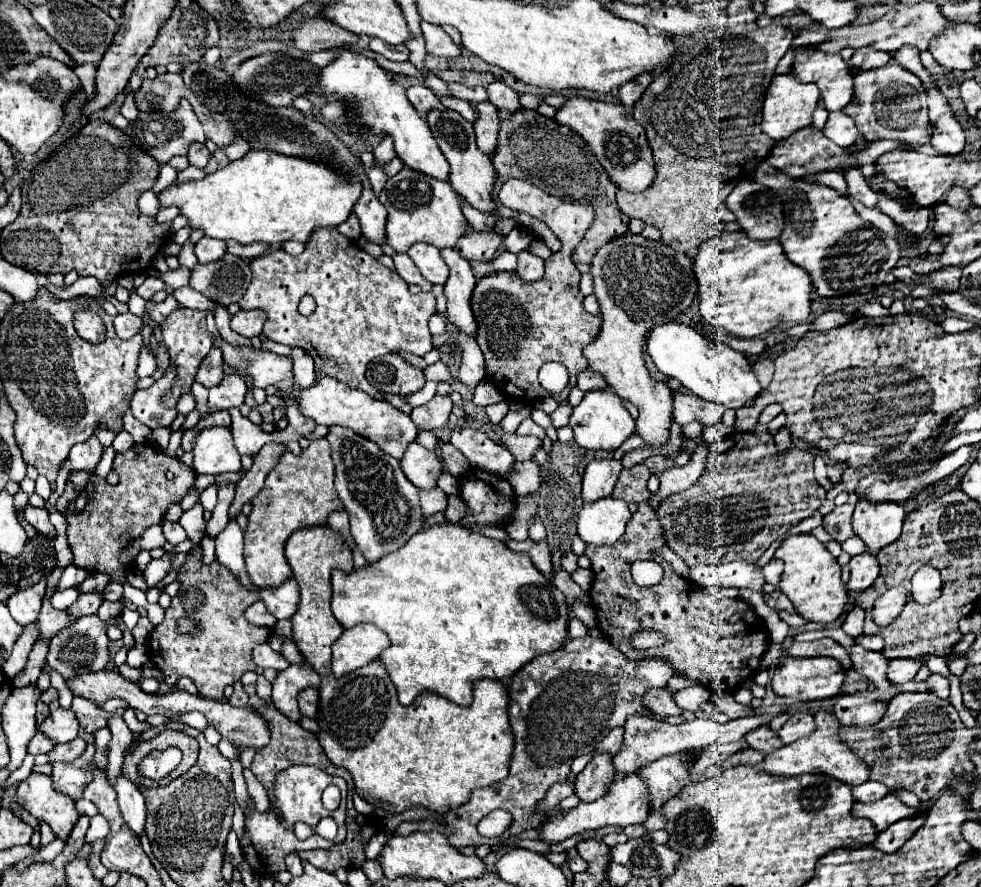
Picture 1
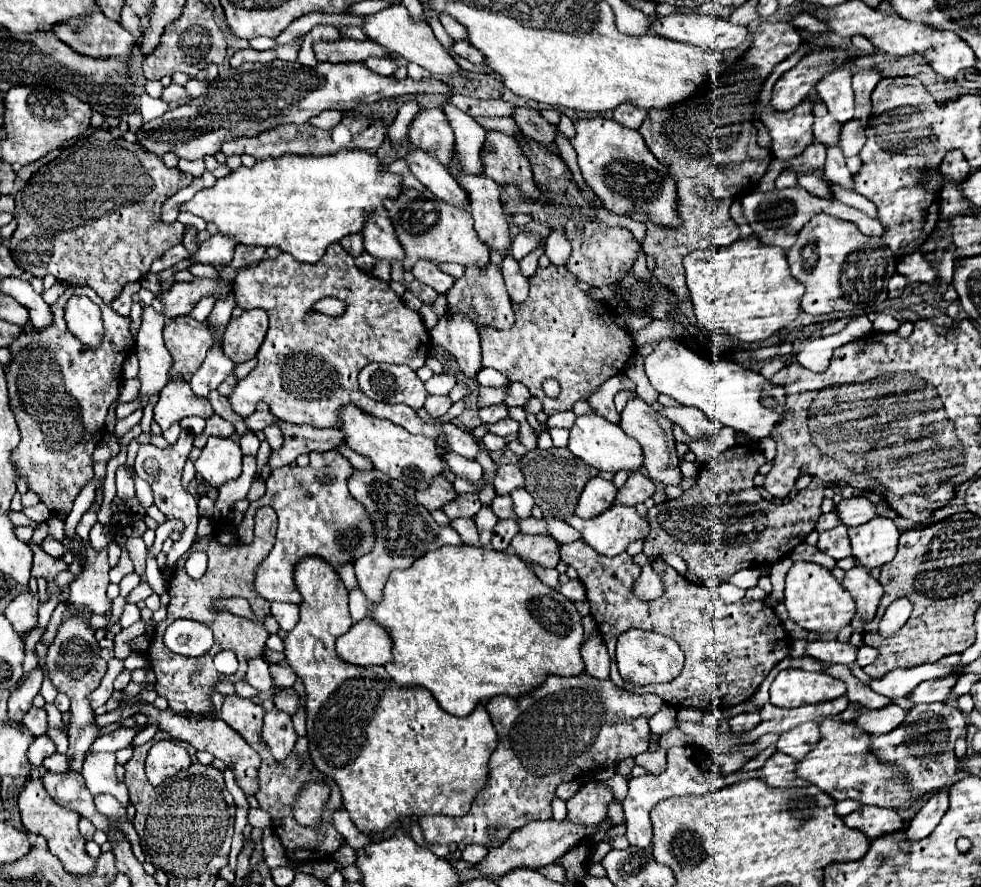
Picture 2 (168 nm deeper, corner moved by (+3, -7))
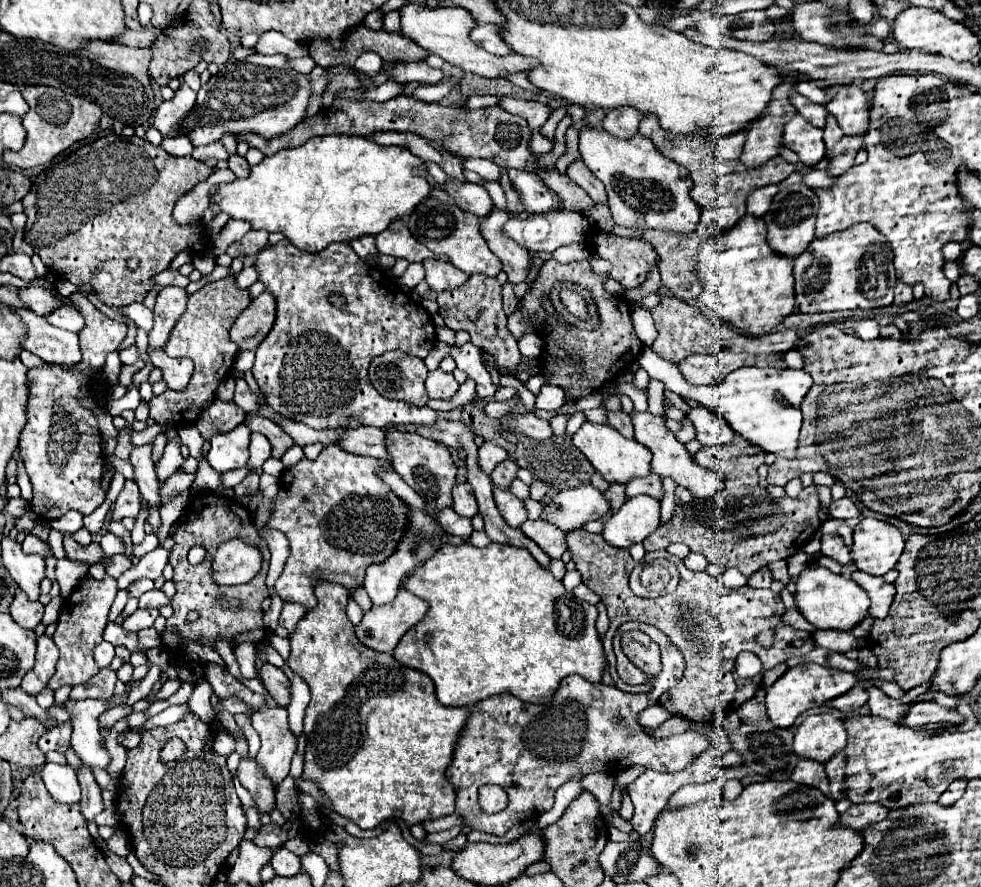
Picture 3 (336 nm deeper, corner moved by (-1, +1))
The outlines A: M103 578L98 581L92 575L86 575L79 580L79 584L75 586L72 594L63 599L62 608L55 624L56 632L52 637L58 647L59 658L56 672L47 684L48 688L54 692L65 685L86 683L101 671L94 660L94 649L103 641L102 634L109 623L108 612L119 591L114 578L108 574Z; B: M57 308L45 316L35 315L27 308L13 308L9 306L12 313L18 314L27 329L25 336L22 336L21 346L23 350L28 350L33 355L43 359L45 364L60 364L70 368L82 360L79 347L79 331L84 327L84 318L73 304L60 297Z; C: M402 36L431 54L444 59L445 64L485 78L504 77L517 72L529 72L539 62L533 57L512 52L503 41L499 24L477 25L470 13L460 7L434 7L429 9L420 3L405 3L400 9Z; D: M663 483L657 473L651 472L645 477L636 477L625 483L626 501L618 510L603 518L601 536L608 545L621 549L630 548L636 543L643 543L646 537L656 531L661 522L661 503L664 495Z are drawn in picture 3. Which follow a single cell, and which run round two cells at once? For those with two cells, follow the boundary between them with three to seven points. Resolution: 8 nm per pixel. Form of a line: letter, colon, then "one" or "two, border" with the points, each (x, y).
A: one
B: two, border (45, 316), (51, 324), (76, 333)
C: two, border (477, 26), (468, 33), (471, 40), (492, 54), (504, 55), (511, 52)
D: two, border (627, 498), (643, 493), (654, 496), (659, 500)

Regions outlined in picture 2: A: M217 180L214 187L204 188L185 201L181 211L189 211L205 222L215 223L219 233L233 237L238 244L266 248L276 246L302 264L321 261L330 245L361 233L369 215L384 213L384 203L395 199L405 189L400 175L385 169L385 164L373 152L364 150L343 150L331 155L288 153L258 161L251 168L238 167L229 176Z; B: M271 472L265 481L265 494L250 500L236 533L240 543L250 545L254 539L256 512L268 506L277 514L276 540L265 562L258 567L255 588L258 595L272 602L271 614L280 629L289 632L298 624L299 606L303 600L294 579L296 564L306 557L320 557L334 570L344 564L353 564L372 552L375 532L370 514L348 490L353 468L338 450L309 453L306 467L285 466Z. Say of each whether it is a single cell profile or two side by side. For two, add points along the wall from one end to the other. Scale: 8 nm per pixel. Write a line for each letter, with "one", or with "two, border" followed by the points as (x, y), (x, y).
A: one
B: two, border (272, 603), (274, 601), (285, 601), (294, 602), (299, 605)

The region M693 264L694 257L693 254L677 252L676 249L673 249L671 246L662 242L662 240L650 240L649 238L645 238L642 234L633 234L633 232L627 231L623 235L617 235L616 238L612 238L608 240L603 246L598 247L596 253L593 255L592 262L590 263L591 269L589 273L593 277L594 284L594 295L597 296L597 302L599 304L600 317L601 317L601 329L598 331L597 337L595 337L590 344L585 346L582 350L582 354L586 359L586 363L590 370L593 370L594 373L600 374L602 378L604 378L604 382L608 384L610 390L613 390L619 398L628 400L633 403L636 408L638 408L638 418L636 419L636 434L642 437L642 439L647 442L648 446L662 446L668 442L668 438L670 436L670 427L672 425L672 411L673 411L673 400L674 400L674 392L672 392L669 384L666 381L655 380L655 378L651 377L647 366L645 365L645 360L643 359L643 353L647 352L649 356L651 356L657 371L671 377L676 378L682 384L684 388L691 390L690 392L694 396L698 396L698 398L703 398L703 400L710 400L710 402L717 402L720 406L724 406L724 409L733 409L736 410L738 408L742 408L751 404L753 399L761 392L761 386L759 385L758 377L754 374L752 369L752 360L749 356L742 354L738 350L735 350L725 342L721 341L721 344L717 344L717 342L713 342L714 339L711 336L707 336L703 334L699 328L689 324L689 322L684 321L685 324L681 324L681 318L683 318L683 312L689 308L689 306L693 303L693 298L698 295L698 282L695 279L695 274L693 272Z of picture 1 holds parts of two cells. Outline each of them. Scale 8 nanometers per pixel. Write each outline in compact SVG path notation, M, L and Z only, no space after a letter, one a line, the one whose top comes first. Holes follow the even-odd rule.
M627 231L623 235L608 240L598 247L590 263L589 273L593 277L594 295L599 304L601 329L590 344L585 346L582 354L590 370L600 374L619 398L628 400L638 408L636 419L636 434L647 442L648 446L662 446L668 442L672 425L674 392L666 381L651 377L643 353L646 352L646 335L655 326L683 318L683 312L693 303L698 295L698 282L693 272L693 254L677 252L662 240L650 240L642 234Z
M670 321L655 326L646 335L646 352L651 356L657 371L676 378L684 388L703 400L717 402L724 409L742 408L751 404L761 392L758 377L752 369L749 356L735 350L725 342L713 342L711 336L703 334L699 328L684 321Z

